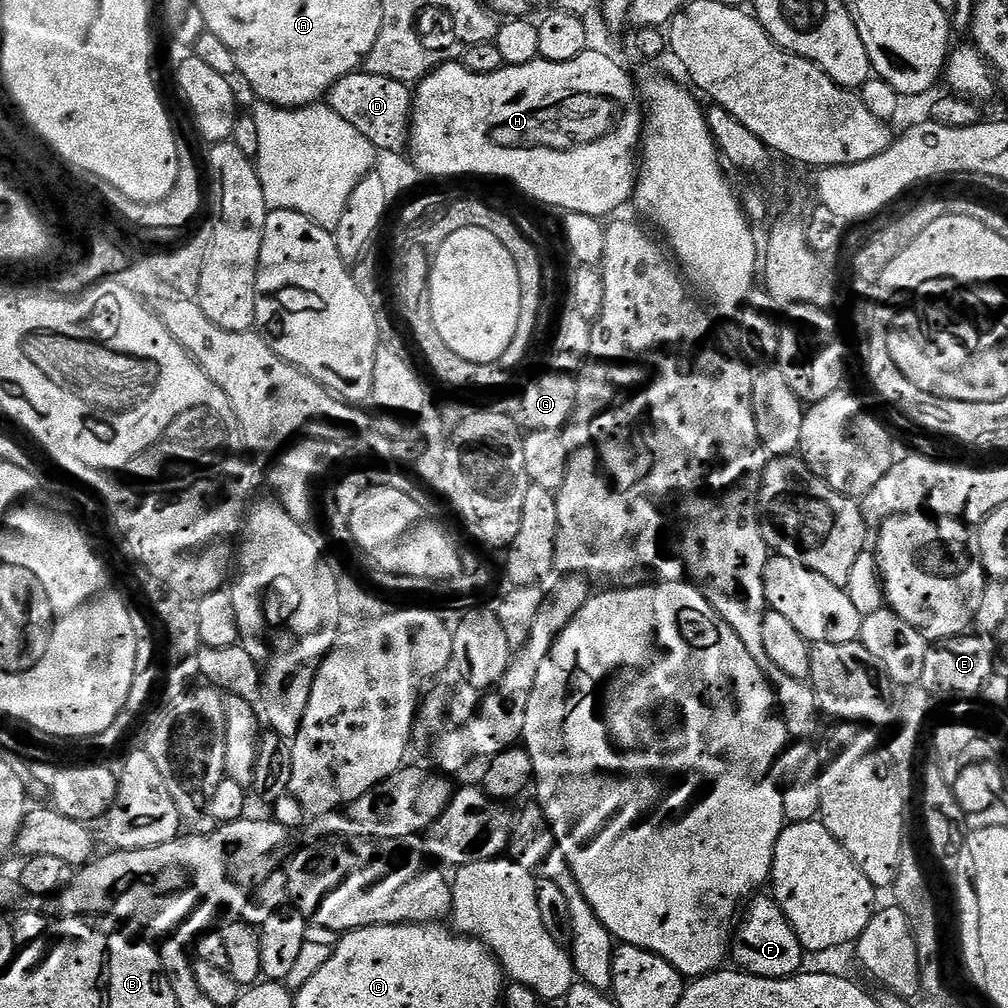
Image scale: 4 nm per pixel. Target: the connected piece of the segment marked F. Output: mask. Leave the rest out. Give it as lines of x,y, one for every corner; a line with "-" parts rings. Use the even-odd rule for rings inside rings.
764,894
757,895
747,905
747,908
749,906
748,913
746,908
743,913
744,921
742,916
735,929
730,956
733,961
736,959
735,967
747,972
750,976
781,980
787,976
797,975
805,967
806,953
800,944
798,934
794,934
786,914
776,905
775,899
765,896

